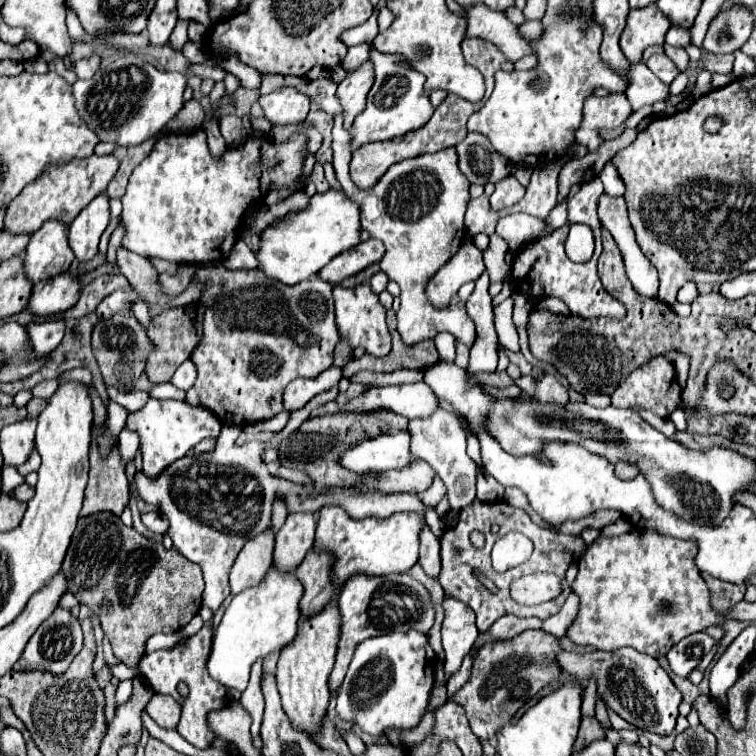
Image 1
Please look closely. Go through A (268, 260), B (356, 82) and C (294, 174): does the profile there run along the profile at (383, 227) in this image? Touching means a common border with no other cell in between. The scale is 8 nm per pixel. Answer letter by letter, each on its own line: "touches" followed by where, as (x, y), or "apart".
A: touches (355, 202)
B: touches (343, 123)
C: apart

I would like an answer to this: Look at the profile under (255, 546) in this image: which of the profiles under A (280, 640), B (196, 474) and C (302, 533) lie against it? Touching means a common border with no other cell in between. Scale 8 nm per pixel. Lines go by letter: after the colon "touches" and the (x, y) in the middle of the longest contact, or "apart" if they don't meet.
A: touches (256, 584)
B: touches (238, 554)
C: touches (273, 549)

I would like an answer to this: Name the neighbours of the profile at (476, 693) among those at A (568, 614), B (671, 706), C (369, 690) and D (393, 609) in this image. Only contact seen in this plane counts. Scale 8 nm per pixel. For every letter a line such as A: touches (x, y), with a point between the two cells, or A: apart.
A: touches (549, 633)
B: touches (556, 661)
C: apart
D: apart

